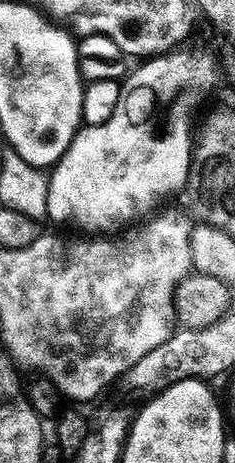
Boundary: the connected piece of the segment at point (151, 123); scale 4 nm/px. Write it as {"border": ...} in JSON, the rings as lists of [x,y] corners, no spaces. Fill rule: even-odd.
{"border":[[[172,50],[162,56],[153,56],[142,61],[143,64],[135,73],[122,81],[122,95],[113,110],[112,116],[103,124],[88,124],[80,127],[76,132],[73,142],[65,150],[63,157],[53,165],[49,172],[47,185],[49,186],[49,202],[47,203],[47,220],[55,224],[72,224],[80,228],[83,234],[118,234],[128,226],[150,217],[160,207],[162,200],[170,198],[174,192],[183,192],[187,187],[187,175],[191,168],[193,128],[191,130],[191,115],[195,107],[210,94],[215,88],[215,60],[205,52],[183,52],[184,50]]]}

